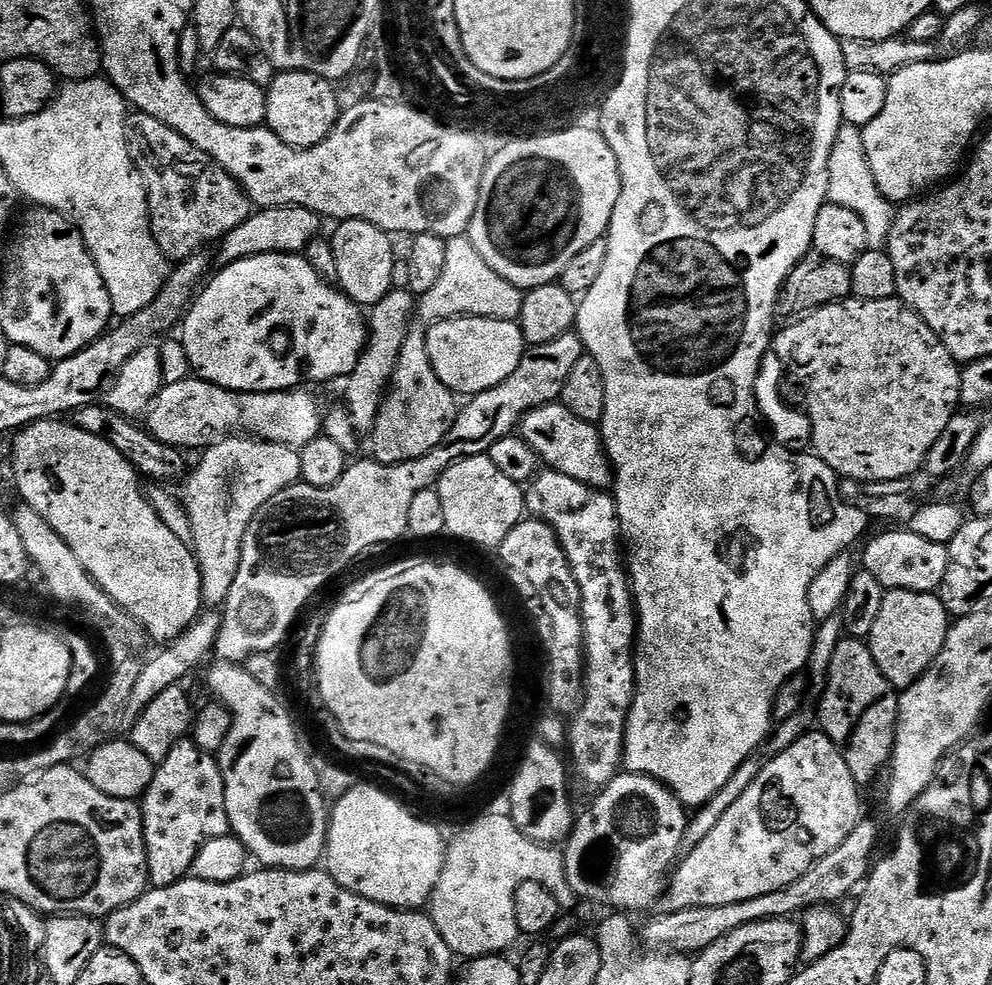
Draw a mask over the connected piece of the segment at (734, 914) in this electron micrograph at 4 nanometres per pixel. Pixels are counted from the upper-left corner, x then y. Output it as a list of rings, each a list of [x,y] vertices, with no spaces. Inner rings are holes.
[[[861,818],[846,834],[842,846],[827,852],[821,860],[815,860],[790,886],[782,890],[774,890],[770,894],[762,894],[758,898],[750,898],[746,902],[730,902],[730,906],[706,906],[705,908],[687,908],[677,912],[661,911],[644,928],[642,940],[649,949],[671,950],[673,953],[699,954],[705,952],[718,938],[730,934],[730,930],[738,930],[738,926],[746,926],[750,922],[788,918],[797,912],[803,913],[811,906],[832,906],[843,896],[855,893],[867,881],[870,869],[874,864],[872,850],[876,839],[880,836],[880,828],[874,821]],[[856,888],[856,889],[855,889]],[[648,943],[648,944],[647,944]]]

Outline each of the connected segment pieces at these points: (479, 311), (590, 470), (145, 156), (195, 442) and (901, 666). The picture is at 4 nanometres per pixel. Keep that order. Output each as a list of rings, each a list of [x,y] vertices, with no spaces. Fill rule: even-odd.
[[[467,235],[453,236],[446,244],[446,266],[443,267],[438,282],[424,296],[419,297],[418,316],[424,322],[447,320],[449,316],[481,316],[482,318],[519,321],[523,301],[524,292],[506,278],[494,274],[494,270],[490,270],[490,266],[486,266],[486,262],[482,262],[482,254],[478,254],[478,250],[474,250]]]
[[[557,402],[530,410],[520,419],[518,435],[535,450],[537,456],[551,471],[566,474],[591,488],[608,490],[613,487],[612,464],[604,450],[599,427],[590,422],[582,422],[582,418],[578,418],[578,414],[571,410],[566,410],[564,404]]]
[[[133,111],[124,123],[126,126],[126,146],[130,150],[130,158],[134,166],[144,176],[144,185],[148,191],[148,217],[154,234],[154,242],[158,242],[158,250],[170,262],[179,262],[190,258],[196,252],[204,252],[207,244],[215,245],[224,239],[234,226],[242,226],[246,218],[252,215],[254,205],[242,190],[240,183],[218,162],[214,162],[202,150],[198,150],[182,134],[170,130],[158,118],[150,118],[150,114]]]
[[[199,378],[179,380],[164,384],[149,403],[146,429],[158,442],[181,450],[203,450],[229,434],[247,434],[299,450],[322,432],[322,407],[308,392],[231,392]]]
[[[893,588],[883,593],[881,608],[866,643],[874,654],[874,662],[878,662],[878,670],[882,670],[888,683],[893,689],[903,690],[923,676],[936,659],[948,636],[949,627],[950,613],[942,606],[939,595]]]

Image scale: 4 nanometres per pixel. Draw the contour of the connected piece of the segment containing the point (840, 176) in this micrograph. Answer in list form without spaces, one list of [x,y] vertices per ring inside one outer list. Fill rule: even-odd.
[[[852,124],[840,127],[838,138],[834,138],[834,146],[830,150],[828,200],[838,206],[846,206],[846,210],[854,210],[854,214],[862,218],[862,223],[866,226],[869,249],[880,250],[887,245],[894,204],[885,198],[882,190],[878,190],[878,182],[874,182],[874,174],[870,174],[870,162],[866,162],[864,133]]]

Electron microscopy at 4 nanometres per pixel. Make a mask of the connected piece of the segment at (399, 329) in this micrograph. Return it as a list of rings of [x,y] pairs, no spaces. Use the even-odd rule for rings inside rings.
[[[392,289],[386,298],[380,299],[369,311],[368,339],[363,354],[360,355],[354,370],[344,382],[346,384],[344,406],[357,433],[364,434],[372,429],[380,402],[396,368],[398,354],[401,352],[408,323],[413,317],[415,308],[415,297],[407,289]]]

